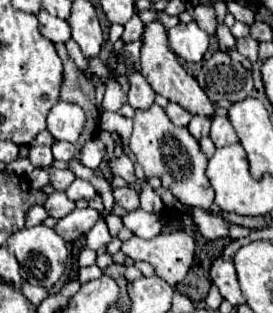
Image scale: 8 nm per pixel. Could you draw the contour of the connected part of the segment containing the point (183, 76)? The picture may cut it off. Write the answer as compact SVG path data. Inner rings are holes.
M151 22L145 28L143 34L143 48L141 48L141 74L147 78L147 82L151 84L151 88L165 96L169 102L175 102L179 106L183 106L189 114L197 114L197 116L215 116L215 104L205 96L205 90L197 84L197 80L193 76L189 76L183 66L177 62L173 50L167 44L167 32L163 28L161 22Z

